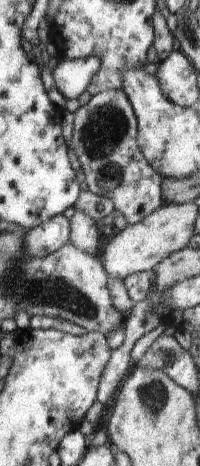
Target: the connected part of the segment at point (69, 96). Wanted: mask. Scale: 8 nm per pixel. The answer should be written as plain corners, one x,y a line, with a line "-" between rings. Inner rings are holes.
96,56
73,60
58,57
58,64
53,71
54,82
66,101
78,99
87,91
98,70
100,58

